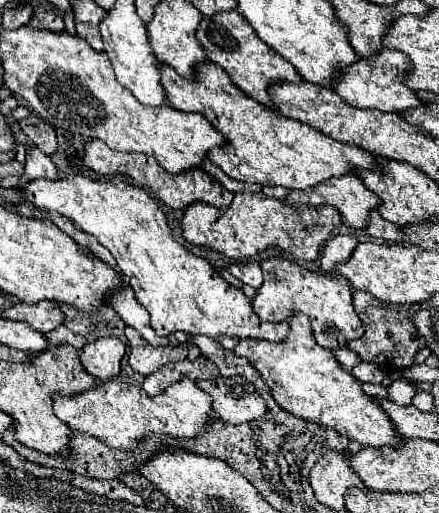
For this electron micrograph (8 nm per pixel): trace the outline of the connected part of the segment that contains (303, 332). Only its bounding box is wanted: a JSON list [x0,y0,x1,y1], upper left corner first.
[234,313,398,447]

